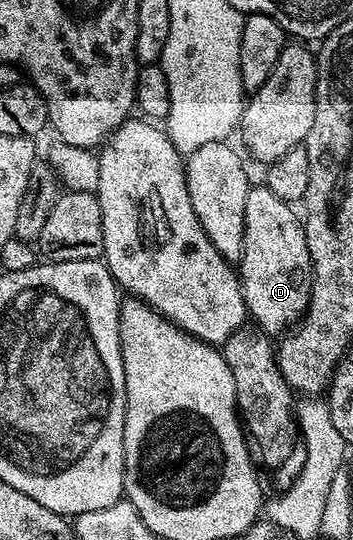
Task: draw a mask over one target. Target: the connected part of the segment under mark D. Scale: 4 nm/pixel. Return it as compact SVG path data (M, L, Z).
M253 184L250 185L249 191L247 192L247 204L245 205L245 211L243 212L243 224L245 225L245 235L243 236L244 248L241 250L241 261L239 263L239 277L241 280L241 291L245 297L245 309L247 311L248 317L253 318L258 327L266 335L281 336L286 333L290 328L297 325L301 321L304 312L307 307L309 307L309 293L311 292L311 284L313 283L313 261L309 255L309 249L307 248L307 240L305 239L305 227L303 225L302 219L299 217L298 211L297 214L292 205L283 200L279 200L279 196L275 196L275 192L271 192L269 187L264 184Z

